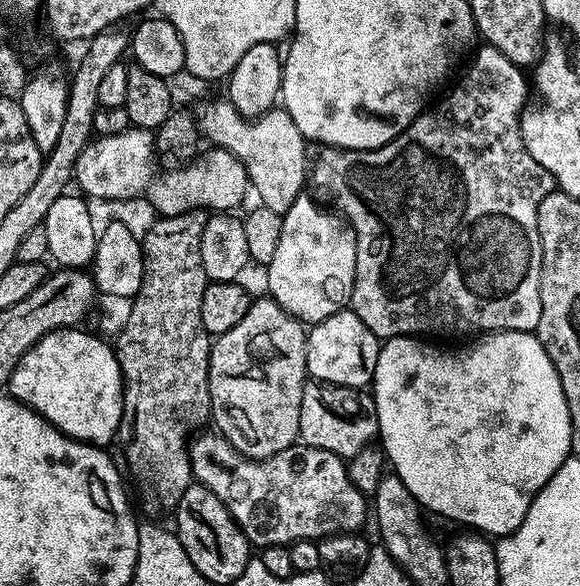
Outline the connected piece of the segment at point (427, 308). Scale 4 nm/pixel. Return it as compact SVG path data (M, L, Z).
M480 46L480 51L474 52L475 60L471 63L471 71L463 75L463 80L430 109L425 109L399 134L384 147L372 151L345 151L341 147L323 147L319 160L314 160L309 171L309 179L323 191L328 191L335 198L334 206L342 215L357 237L357 265L355 266L355 284L349 304L350 310L365 321L367 328L380 341L396 339L399 335L412 337L435 337L431 335L471 335L479 337L484 333L496 331L530 331L537 329L541 321L541 237L537 229L537 209L541 201L550 191L556 190L555 179L525 149L519 118L523 116L528 106L529 79L505 53L495 47Z

